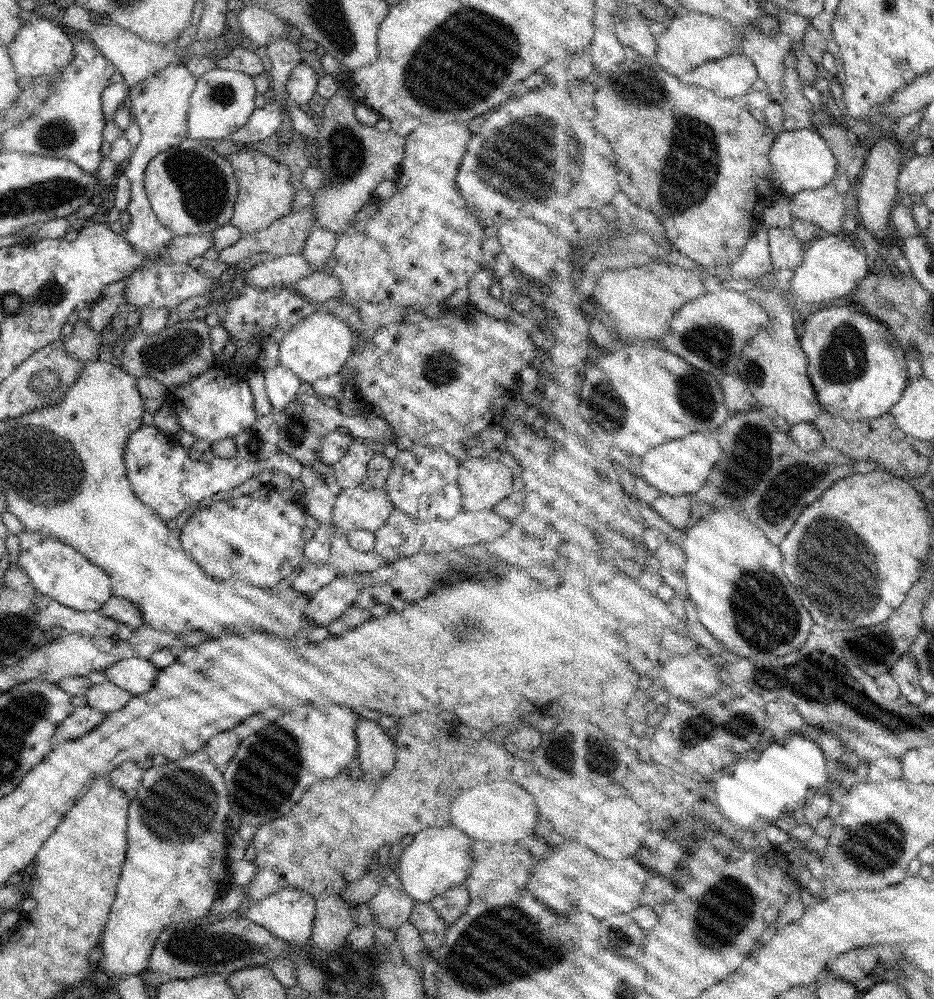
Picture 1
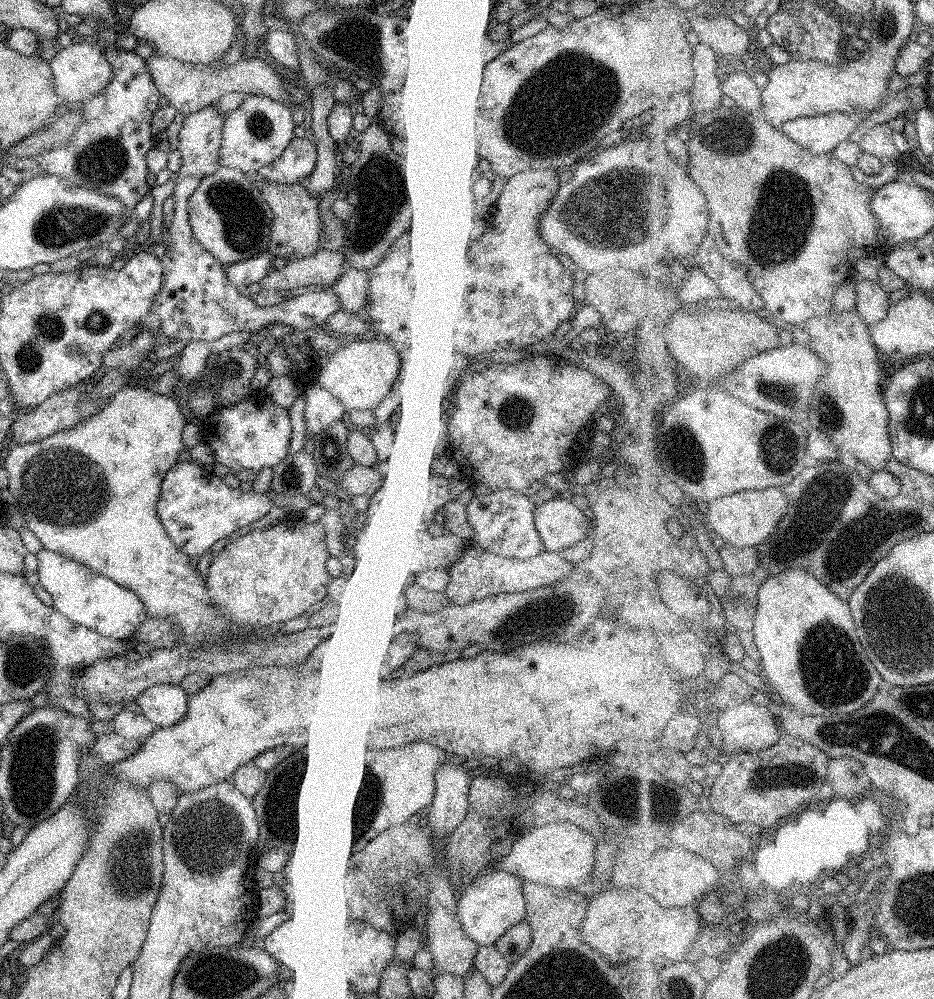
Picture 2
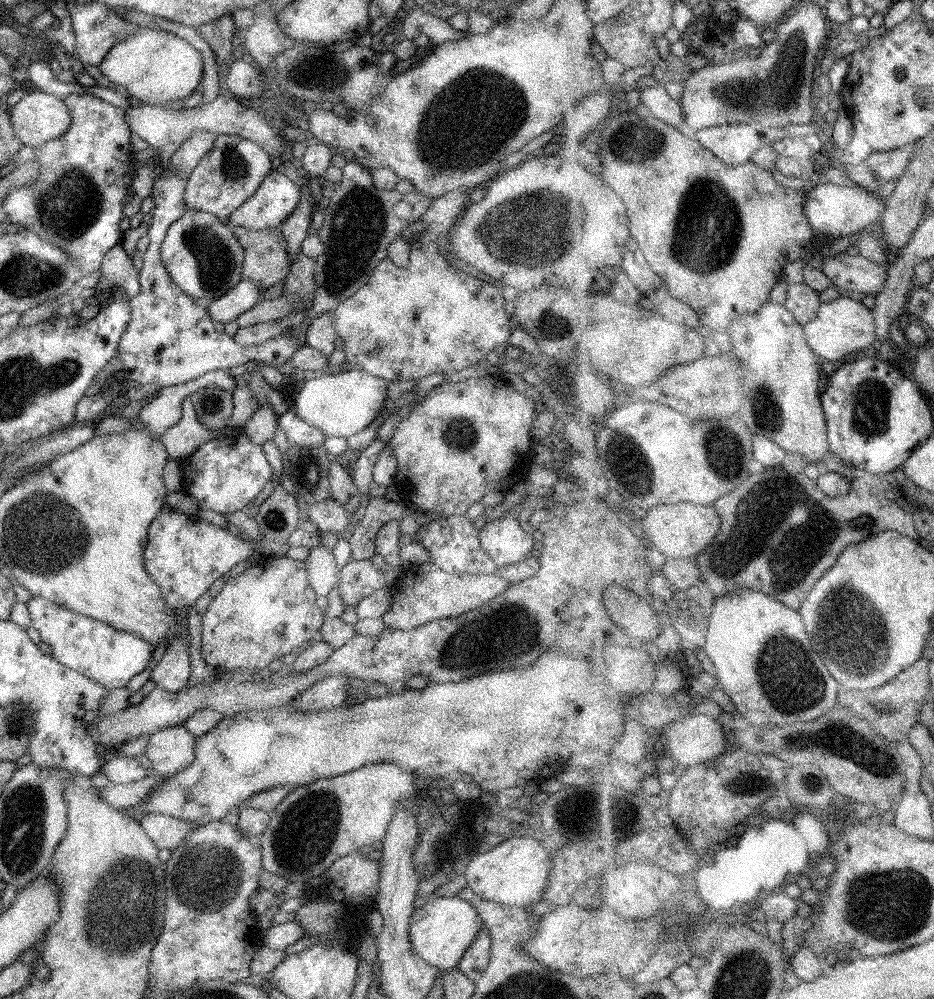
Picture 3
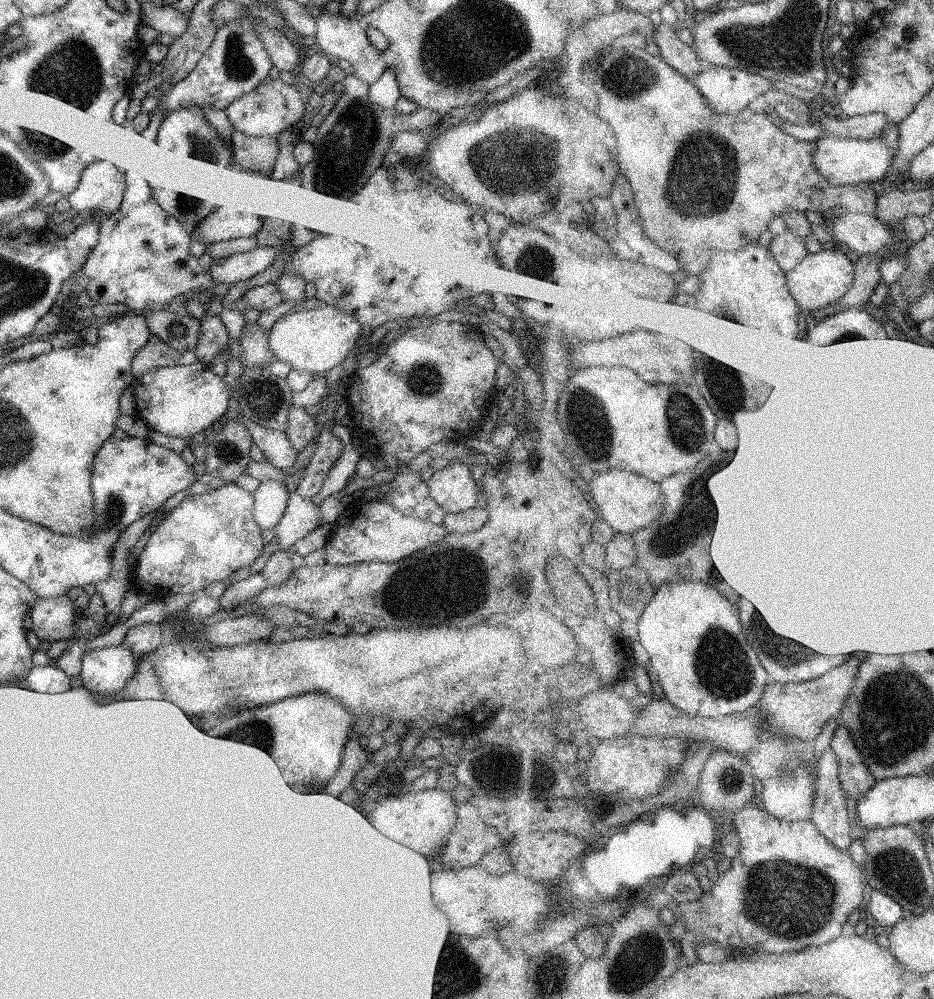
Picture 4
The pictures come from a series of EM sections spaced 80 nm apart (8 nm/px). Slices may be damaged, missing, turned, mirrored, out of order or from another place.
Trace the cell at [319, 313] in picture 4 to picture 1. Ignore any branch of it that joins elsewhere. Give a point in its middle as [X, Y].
[318, 347]

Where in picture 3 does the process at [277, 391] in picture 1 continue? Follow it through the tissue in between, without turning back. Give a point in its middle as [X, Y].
[299, 433]

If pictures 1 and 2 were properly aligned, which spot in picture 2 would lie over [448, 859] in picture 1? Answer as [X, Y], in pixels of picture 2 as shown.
[513, 903]

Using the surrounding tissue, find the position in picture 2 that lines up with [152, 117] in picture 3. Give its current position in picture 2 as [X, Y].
[182, 73]

